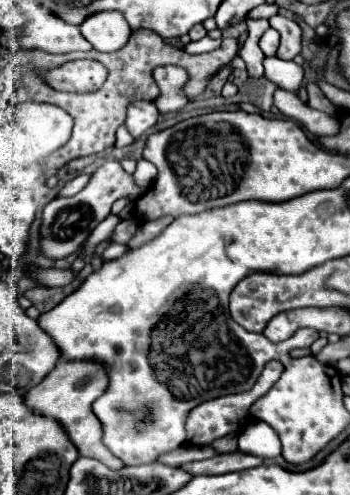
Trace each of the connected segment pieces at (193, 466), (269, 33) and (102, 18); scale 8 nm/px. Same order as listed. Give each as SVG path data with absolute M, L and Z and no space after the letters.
M233 451L233 453L225 453L225 455L215 455L215 457L205 459L205 461L185 463L183 469L189 471L191 475L223 475L223 473L259 467L261 463L263 463L263 459L259 459L257 455Z
M269 27L269 29L261 35L261 39L259 39L259 47L261 47L261 51L263 51L267 57L275 55L275 51L277 51L277 47L279 47L279 33L277 33L273 27Z
M103 11L101 15L93 15L81 25L81 33L95 51L103 53L119 51L131 37L127 21L115 11Z

